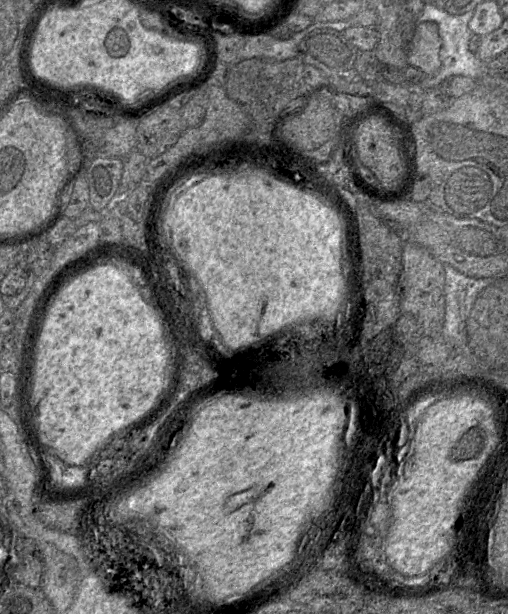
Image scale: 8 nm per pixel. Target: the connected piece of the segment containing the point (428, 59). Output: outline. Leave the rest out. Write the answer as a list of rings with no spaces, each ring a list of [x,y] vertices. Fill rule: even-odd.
[[[415,18],[415,30],[408,48],[407,64],[419,68],[426,76],[437,74],[440,69],[440,49],[442,40],[439,36],[437,23],[433,21],[417,22]]]

